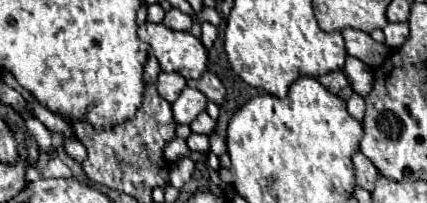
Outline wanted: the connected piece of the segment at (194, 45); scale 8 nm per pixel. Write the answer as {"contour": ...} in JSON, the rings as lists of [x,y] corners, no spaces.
{"contour":[[[144,21],[138,27],[138,37],[148,45],[148,55],[158,59],[162,71],[180,73],[184,79],[198,79],[206,71],[206,63],[208,63],[206,49],[200,43],[200,39],[196,39],[192,33],[188,33],[188,31],[172,31],[172,29],[164,27],[164,25]]]}

